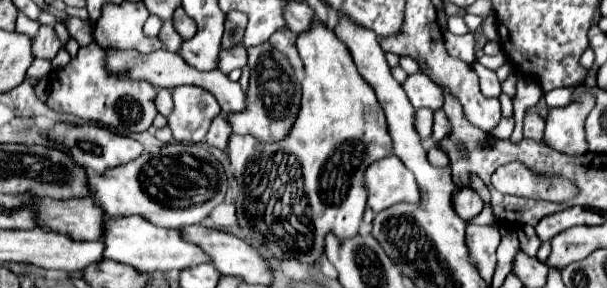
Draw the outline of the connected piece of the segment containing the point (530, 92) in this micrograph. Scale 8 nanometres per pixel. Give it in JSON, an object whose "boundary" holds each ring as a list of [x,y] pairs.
{"boundary":[[[519,79],[517,81],[517,95],[513,99],[515,129],[513,129],[513,135],[509,137],[511,143],[519,143],[523,139],[523,117],[525,117],[525,111],[535,107],[537,101],[541,99],[541,95],[543,95],[543,91],[535,81],[531,81],[531,79]]]}

